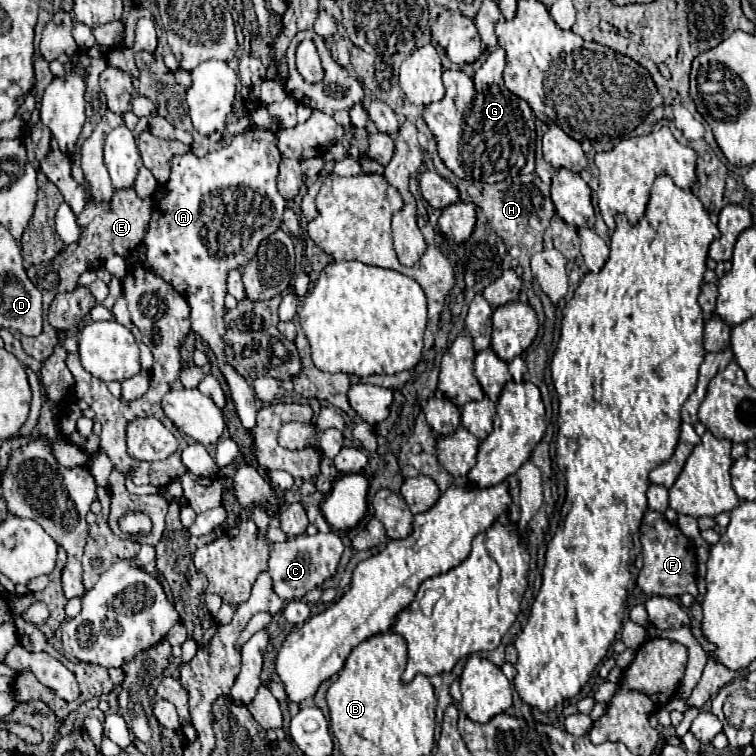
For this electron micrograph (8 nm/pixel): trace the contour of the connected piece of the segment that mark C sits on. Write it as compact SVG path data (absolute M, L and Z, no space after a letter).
M334 531L332 533L316 533L314 537L298 535L284 543L272 543L268 573L272 575L276 595L284 601L302 599L310 589L322 585L326 579L330 579L334 575L338 561L342 557L342 551L344 551L342 539Z

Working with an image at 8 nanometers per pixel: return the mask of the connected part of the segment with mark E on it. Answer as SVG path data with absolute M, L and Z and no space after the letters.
M134 189L116 191L114 203L110 203L110 207L98 207L98 203L90 203L90 199L88 199L84 211L78 217L78 225L82 229L80 239L76 243L66 245L52 261L40 263L40 265L32 265L26 271L30 281L44 295L44 313L48 313L48 307L50 307L52 299L58 293L74 291L74 287L78 287L78 277L84 271L88 271L88 269L102 267L110 253L118 253L118 255L124 255L124 257L130 255L132 249L136 249L136 245L146 235L152 209L154 209L152 199L138 199Z

